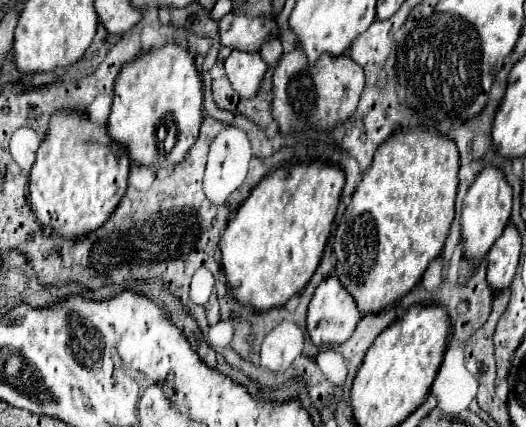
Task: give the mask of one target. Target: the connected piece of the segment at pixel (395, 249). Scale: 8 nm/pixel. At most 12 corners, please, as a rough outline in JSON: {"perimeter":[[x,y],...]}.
{"perimeter":[[458,149],[376,151],[334,235],[364,315],[420,283],[454,219]]}

